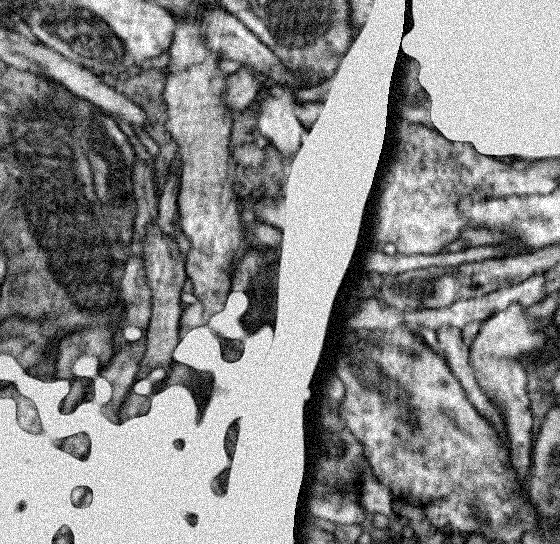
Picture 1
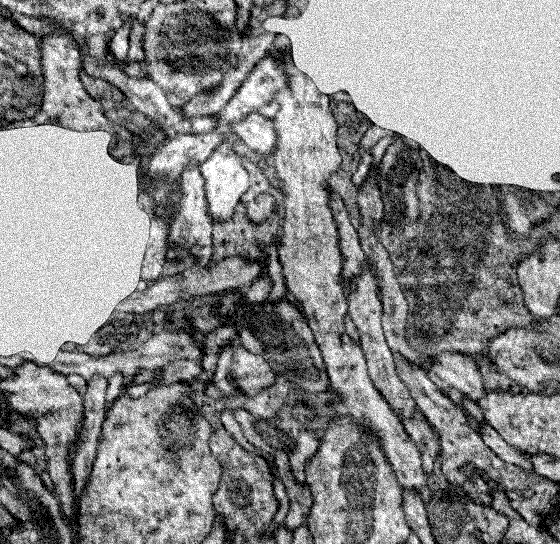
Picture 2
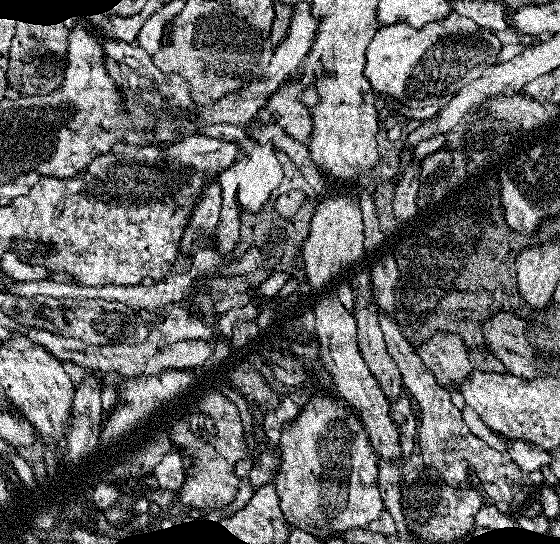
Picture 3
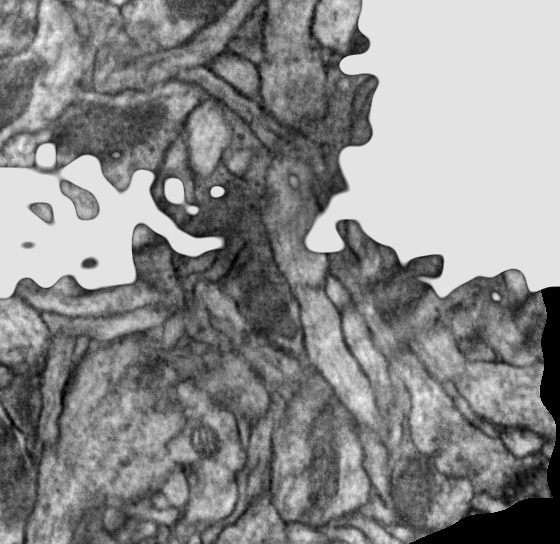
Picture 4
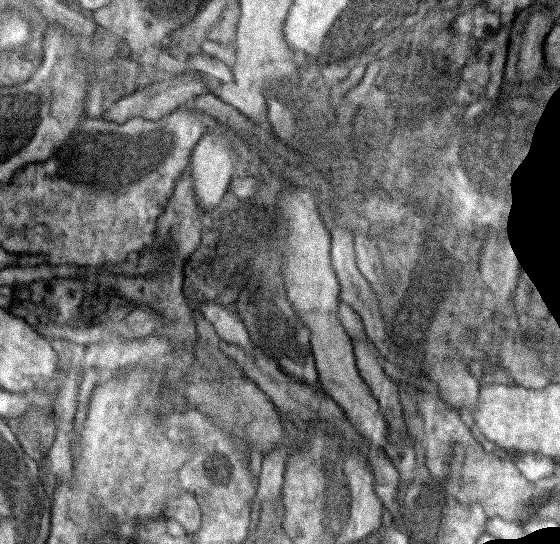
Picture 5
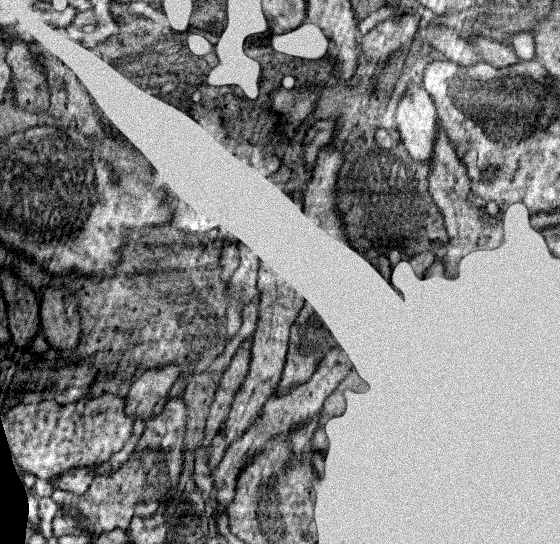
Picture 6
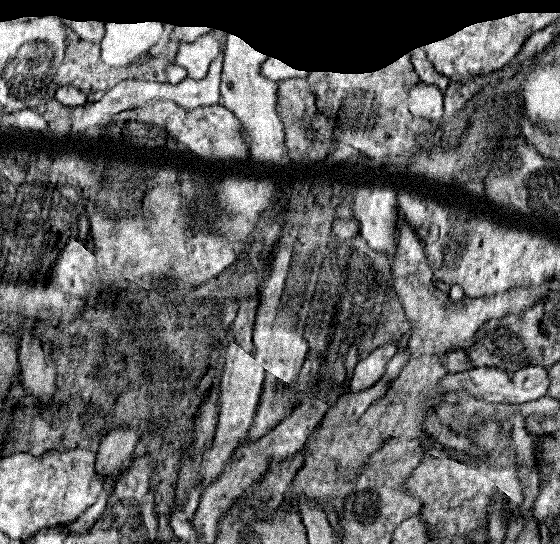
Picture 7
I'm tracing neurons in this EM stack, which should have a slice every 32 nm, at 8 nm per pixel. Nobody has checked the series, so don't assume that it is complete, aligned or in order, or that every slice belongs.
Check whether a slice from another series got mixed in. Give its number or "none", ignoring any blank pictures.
none

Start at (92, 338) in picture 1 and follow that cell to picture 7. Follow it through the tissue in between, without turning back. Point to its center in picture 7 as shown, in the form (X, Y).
(114, 456)

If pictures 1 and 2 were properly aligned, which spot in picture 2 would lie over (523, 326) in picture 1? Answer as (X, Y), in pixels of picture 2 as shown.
(26, 386)

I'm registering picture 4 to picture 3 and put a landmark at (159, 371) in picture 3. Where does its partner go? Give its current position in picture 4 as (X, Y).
(120, 334)

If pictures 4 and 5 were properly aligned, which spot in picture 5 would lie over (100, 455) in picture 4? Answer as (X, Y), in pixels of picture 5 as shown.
(113, 483)

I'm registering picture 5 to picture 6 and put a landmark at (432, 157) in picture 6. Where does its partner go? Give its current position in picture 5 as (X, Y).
(193, 208)

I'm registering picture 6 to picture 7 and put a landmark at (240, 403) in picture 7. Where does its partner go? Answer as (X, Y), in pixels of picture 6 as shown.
(269, 360)

